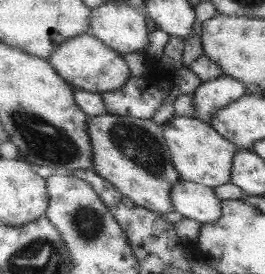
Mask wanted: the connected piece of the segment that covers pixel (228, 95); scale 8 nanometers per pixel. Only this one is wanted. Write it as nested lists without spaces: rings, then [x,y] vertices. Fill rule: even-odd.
[[[223,75],[214,80],[202,82],[193,93],[195,117],[210,124],[210,121],[219,113],[248,95],[247,86],[234,77]]]

